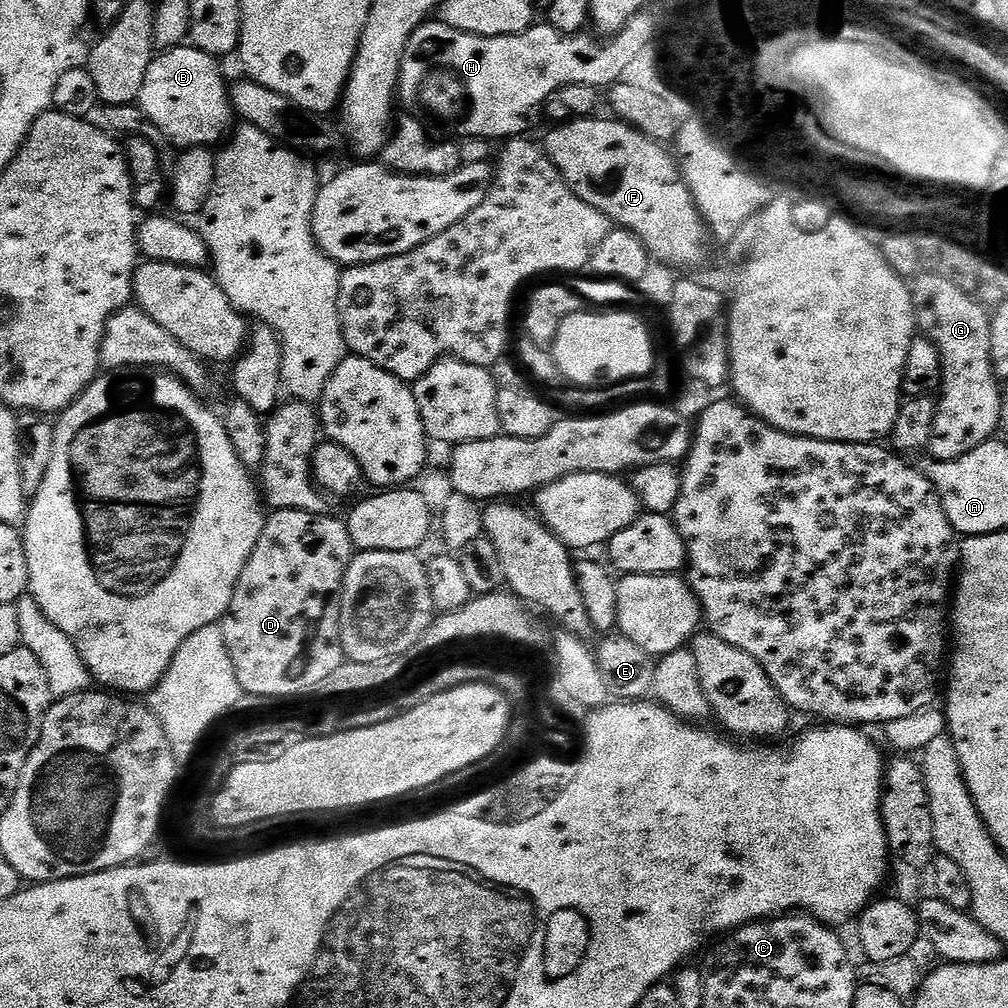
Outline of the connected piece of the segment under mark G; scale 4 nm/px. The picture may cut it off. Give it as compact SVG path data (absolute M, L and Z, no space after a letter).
M943 274L917 275L911 289L916 327L940 352L940 386L934 434L926 452L932 455L933 461L962 458L993 439L1000 426L1002 384L990 354L992 322L984 304L975 295L964 293Z

